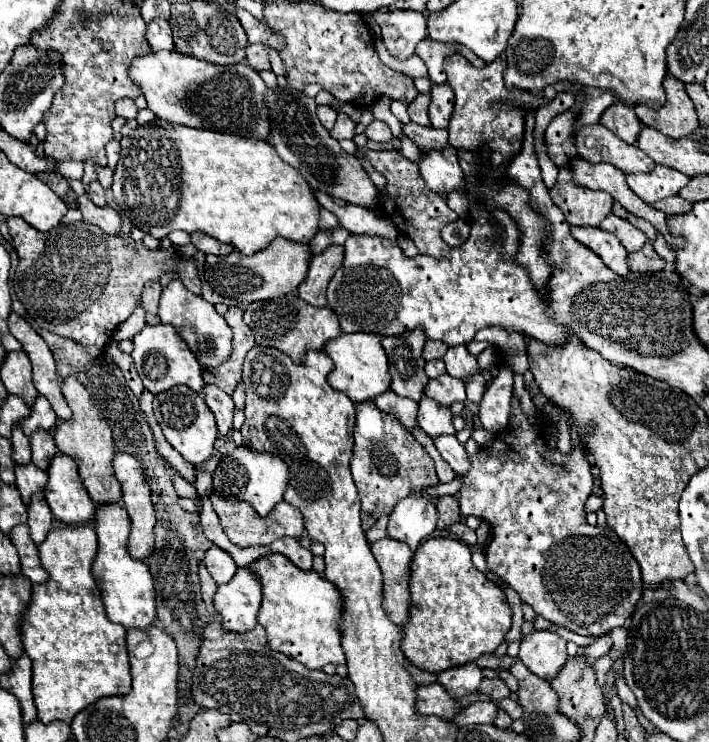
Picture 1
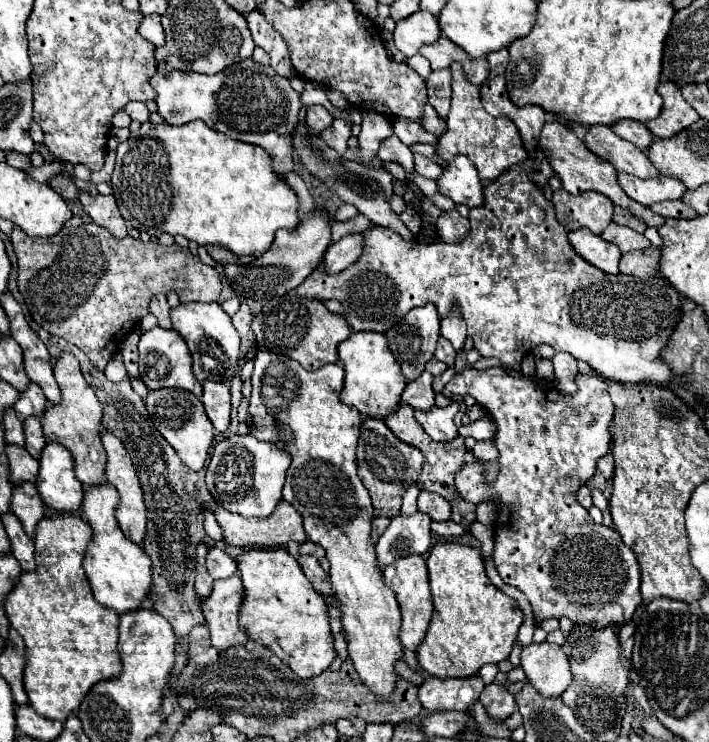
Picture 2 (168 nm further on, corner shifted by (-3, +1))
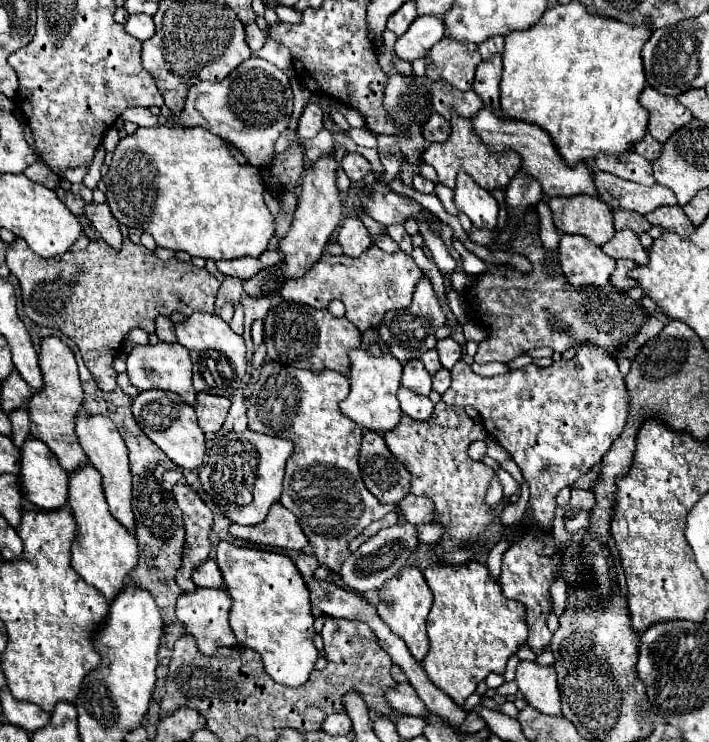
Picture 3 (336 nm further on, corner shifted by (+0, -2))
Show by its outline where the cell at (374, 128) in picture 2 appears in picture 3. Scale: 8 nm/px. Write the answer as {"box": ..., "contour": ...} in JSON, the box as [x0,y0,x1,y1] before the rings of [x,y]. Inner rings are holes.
{"box":[341,153,371,181],"contour":[[[347,153],[341,165],[351,181],[363,181],[363,177],[371,171],[371,163],[361,153]]]}

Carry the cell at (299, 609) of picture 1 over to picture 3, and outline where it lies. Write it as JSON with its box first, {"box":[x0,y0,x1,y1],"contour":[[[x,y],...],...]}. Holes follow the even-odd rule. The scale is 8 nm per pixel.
{"box":[217,541,319,687],"contour":[[[219,541],[217,545],[217,563],[225,579],[225,589],[233,597],[231,605],[231,629],[239,641],[239,645],[249,647],[257,651],[263,659],[265,671],[281,685],[287,687],[299,687],[303,685],[311,671],[315,669],[315,663],[319,659],[319,649],[313,643],[315,637],[315,617],[311,613],[311,603],[309,603],[309,591],[307,585],[297,573],[297,567],[287,555],[281,553],[271,553],[271,551],[259,551],[251,547],[235,547],[229,541]]]}

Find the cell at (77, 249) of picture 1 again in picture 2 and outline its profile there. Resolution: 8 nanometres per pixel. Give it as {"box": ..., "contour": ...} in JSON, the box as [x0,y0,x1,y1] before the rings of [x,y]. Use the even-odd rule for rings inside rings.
{"box":[10,224,222,370],"contour":[[[82,224],[78,228],[64,226],[52,238],[30,238],[14,226],[10,238],[18,258],[18,288],[32,320],[50,334],[76,344],[98,370],[106,368],[108,360],[120,350],[124,336],[132,332],[146,314],[150,314],[148,302],[156,294],[174,290],[180,302],[216,302],[222,290],[220,274],[178,244],[162,246],[158,242],[142,242],[130,236],[116,240],[108,230],[96,224]]]}

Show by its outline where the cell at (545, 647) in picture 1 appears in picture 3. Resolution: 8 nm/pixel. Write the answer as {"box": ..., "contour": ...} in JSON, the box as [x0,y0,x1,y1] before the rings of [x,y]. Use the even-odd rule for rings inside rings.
{"box":[515,661,561,715],"contour":[[[521,661],[517,667],[515,681],[525,701],[533,705],[537,711],[547,715],[561,713],[557,671],[553,665],[539,665],[537,661]]]}

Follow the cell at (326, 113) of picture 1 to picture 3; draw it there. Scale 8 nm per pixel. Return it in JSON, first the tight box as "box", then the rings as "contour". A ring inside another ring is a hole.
{"box":[297,103,323,139],"contour":[[[307,103],[297,125],[299,139],[311,139],[323,129],[323,111],[315,103]]]}

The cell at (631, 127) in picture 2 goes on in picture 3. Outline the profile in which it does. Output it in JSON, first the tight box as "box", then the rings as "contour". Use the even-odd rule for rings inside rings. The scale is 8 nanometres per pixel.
{"box":[633,133,661,161],"contour":[[[645,133],[645,137],[643,137],[639,143],[633,145],[633,151],[637,151],[637,153],[643,155],[643,157],[647,157],[649,161],[653,161],[653,159],[657,159],[659,153],[661,153],[661,143],[657,143],[649,133]]]}

